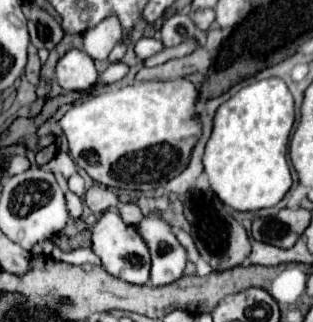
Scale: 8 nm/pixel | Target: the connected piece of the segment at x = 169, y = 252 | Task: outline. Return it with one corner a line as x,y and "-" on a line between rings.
149,214
137,224
137,230
151,250
151,286
167,286
179,280
187,264
187,254
171,232
171,226
157,214

